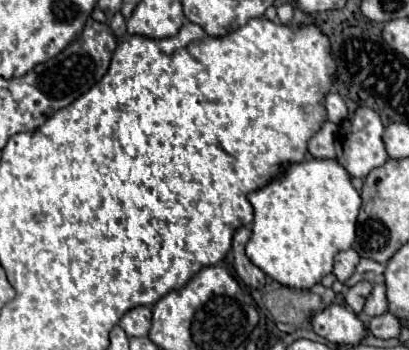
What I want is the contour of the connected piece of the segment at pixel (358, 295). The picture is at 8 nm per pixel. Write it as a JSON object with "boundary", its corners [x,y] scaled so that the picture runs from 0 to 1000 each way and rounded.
{"boundary":[[[883,803],[883,809],[863,814],[863,820],[853,820],[844,831],[844,860],[848,860],[853,883],[863,883],[868,894],[883,894],[888,871],[892,871],[892,854],[902,849],[907,826],[912,826],[912,814],[897,809],[897,803]]]}

